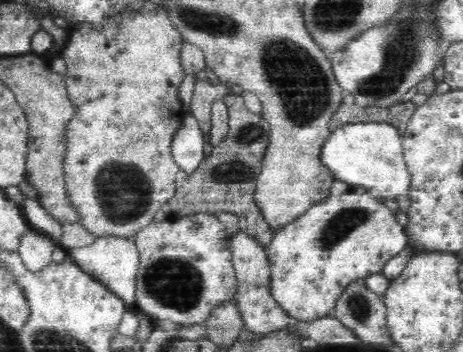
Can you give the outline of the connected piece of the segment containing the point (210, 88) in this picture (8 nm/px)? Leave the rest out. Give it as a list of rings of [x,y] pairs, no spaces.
[[[196,79],[194,90],[190,101],[190,113],[197,119],[201,130],[207,134],[211,128],[211,104],[215,100],[222,99],[230,91],[227,85],[221,81],[218,84],[211,83],[210,80]]]

